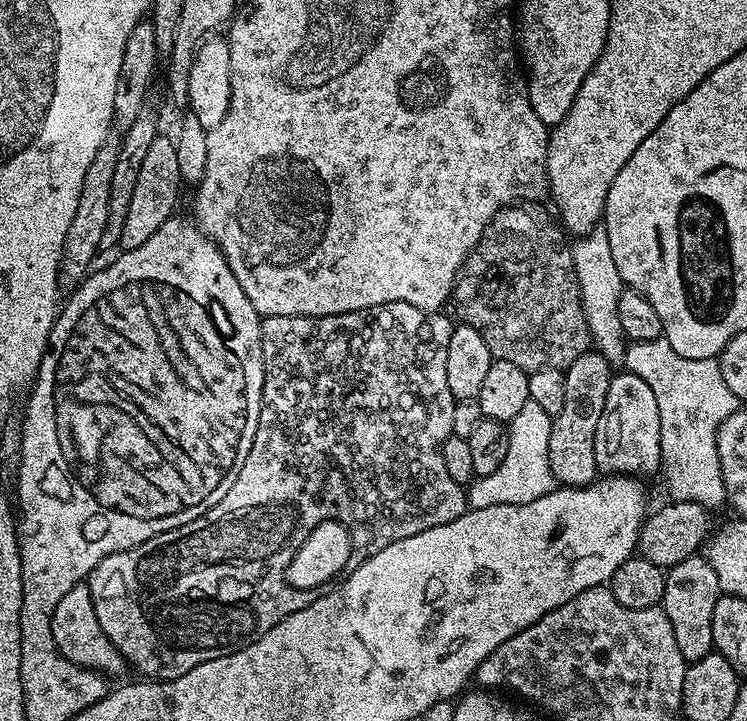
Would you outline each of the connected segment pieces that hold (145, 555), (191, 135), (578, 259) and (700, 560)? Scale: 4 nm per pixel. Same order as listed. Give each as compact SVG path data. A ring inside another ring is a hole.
M401 300L363 308L358 313L360 316L356 316L356 311L348 311L346 314L326 316L263 317L259 328L259 344L262 346L264 376L258 430L254 434L250 454L246 454L246 462L242 462L242 470L238 470L238 478L234 478L234 486L230 486L230 490L226 490L226 494L204 516L194 518L194 522L186 522L174 530L166 530L149 540L143 540L130 550L122 550L102 558L102 562L98 562L98 566L88 577L86 583L94 602L98 626L125 661L140 671L141 677L154 680L182 678L182 674L202 662L222 658L228 652L236 652L251 644L262 634L266 634L266 630L278 626L278 622L282 622L290 613L302 610L310 602L314 602L317 593L289 586L286 583L286 573L294 554L309 543L308 535L319 524L337 520L348 527L352 544L350 543L348 553L347 571L353 572L358 570L362 562L378 554L378 550L390 546L390 542L398 542L404 538L404 532L422 534L422 530L430 530L430 526L454 522L454 518L466 511L465 489L454 482L454 478L450 478L441 454L441 443L452 435L456 405L456 399L447 385L446 375L447 351L453 323L444 318L443 313L424 312ZM428 408L444 408L444 412L428 412Z
M209 38L196 51L194 62L190 66L190 86L188 87L187 111L192 111L196 120L184 120L180 124L180 133L175 133L178 150L178 166L181 181L198 182L206 170L207 129L218 126L230 110L230 46L227 39Z
M597 226L587 236L579 237L575 243L571 245L572 261L574 270L578 274L582 310L586 314L592 344L595 351L608 359L609 364L623 365L626 337L622 330L622 322L618 318L618 298L624 293L626 285L618 274L618 266L614 266L614 257L610 251L610 238L606 238L604 227Z
M703 555L691 556L667 569L662 607L666 618L670 618L670 626L674 626L674 639L684 661L701 660L713 651L714 602L719 595L718 574L714 574L714 566Z

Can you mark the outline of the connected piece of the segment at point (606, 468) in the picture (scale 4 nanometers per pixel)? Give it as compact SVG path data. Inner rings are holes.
M620 370L613 375L610 390L606 394L606 406L594 434L594 462L601 473L617 476L645 478L644 476L652 476L655 472L657 475L661 471L657 399L650 386L636 373Z

